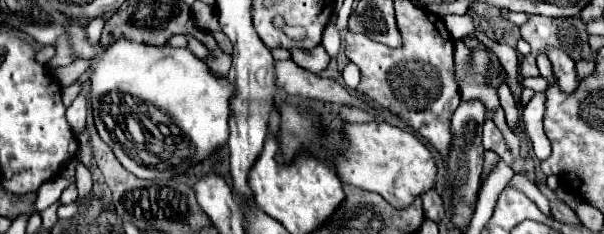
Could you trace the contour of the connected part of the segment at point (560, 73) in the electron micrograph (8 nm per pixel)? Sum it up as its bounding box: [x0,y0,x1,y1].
[547,49,581,95]

